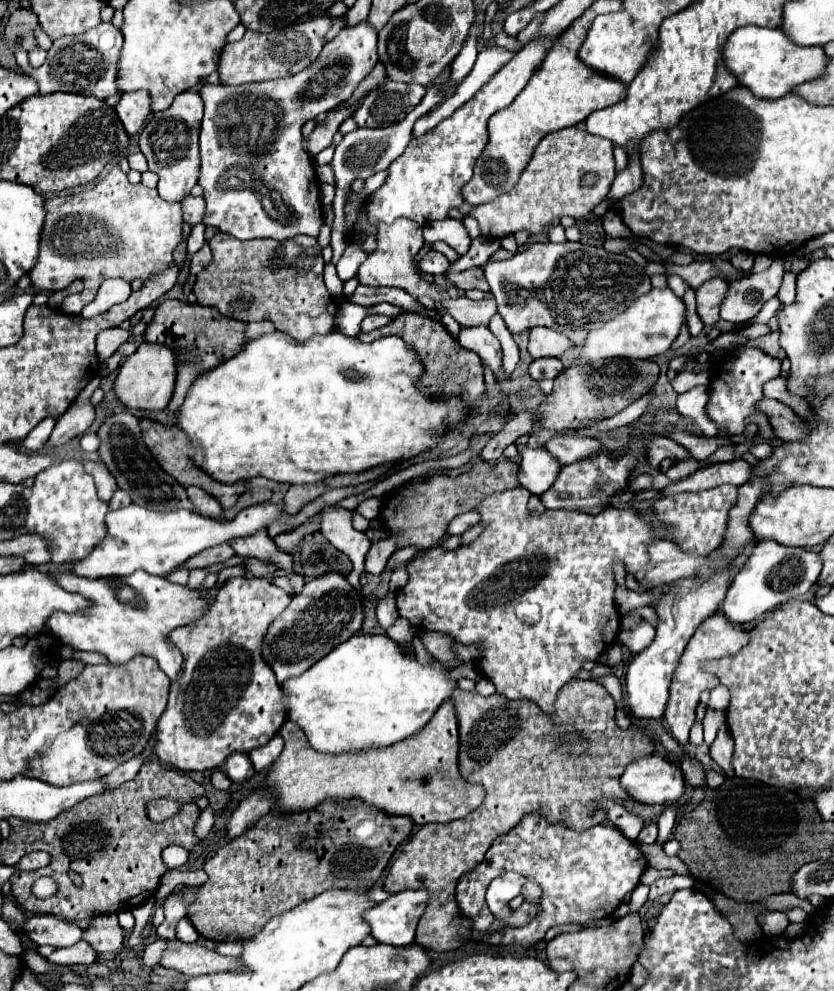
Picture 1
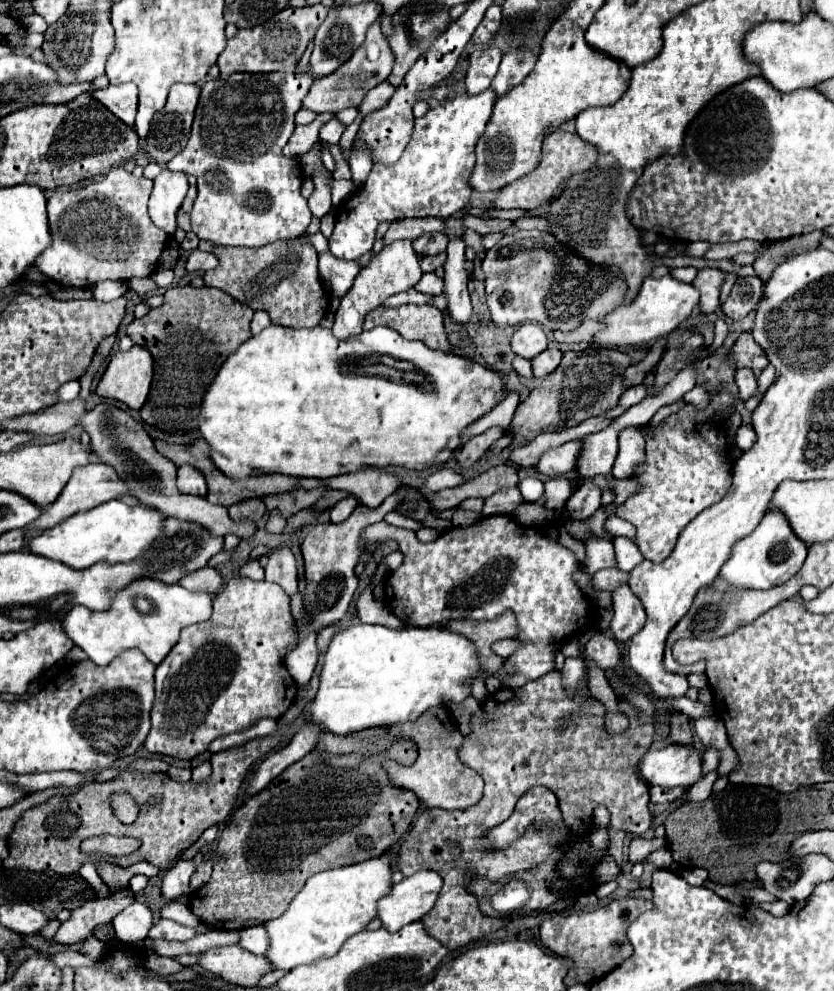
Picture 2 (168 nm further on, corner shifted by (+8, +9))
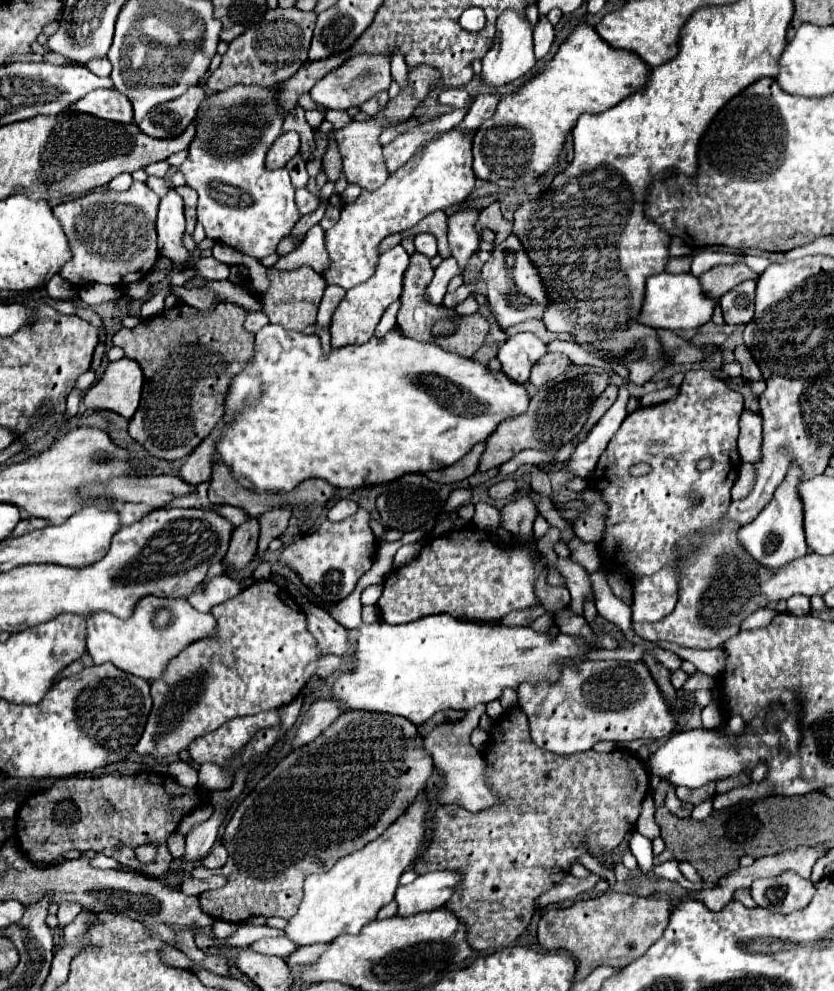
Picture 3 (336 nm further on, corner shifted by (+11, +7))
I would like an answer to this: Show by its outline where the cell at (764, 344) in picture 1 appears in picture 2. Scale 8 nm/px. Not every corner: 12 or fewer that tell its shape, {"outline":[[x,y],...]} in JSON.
{"outline":[[749,331],[739,335],[727,359],[733,369],[765,369],[765,351]]}

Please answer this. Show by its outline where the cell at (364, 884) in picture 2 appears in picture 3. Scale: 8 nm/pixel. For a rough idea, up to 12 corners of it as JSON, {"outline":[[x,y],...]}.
{"outline":[[428,791],[382,837],[306,877],[298,947],[376,919],[426,839]]}

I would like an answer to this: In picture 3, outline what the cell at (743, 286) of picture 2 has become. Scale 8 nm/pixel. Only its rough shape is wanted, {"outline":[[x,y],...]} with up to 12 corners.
{"outline":[[756,281],[720,297],[724,321],[746,325],[754,315]]}

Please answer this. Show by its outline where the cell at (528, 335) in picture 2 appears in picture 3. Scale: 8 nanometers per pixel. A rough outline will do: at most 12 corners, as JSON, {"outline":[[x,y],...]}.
{"outline":[[518,333],[498,349],[502,371],[526,383],[546,353],[534,333]]}

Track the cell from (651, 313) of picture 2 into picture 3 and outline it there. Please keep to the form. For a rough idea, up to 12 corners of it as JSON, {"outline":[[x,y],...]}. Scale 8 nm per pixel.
{"outline":[[692,273],[646,281],[640,323],[698,329],[718,305]]}

